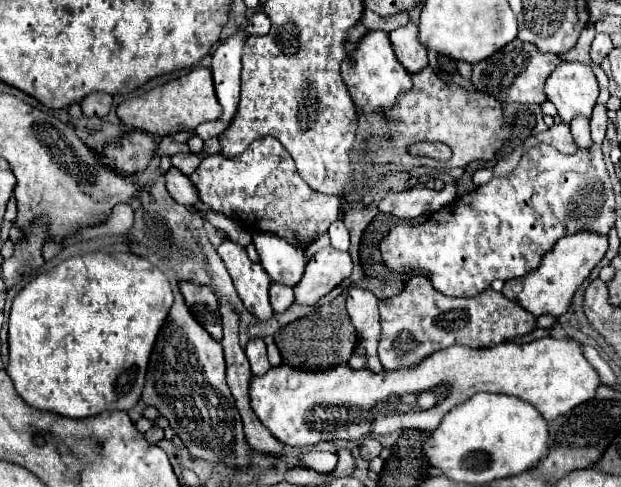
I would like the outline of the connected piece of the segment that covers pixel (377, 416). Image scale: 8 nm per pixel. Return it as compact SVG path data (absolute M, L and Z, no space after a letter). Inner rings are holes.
M543 337L531 343L501 343L499 347L479 351L449 347L425 359L419 367L405 367L395 373L355 371L349 365L311 373L279 365L271 367L267 375L251 379L251 407L283 445L311 447L319 441L357 441L365 435L387 435L397 431L397 427L435 431L453 407L479 391L521 397L551 421L593 399L599 385L601 377L585 359L583 343L577 339ZM423 391L437 395L437 403L429 409L421 409L415 401L401 401L405 395L421 395Z

